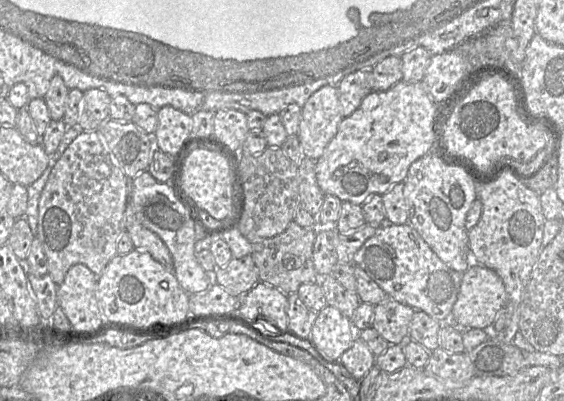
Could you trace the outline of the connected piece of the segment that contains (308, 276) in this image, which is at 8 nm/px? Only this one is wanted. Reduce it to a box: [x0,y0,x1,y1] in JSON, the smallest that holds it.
[251,221,318,294]

